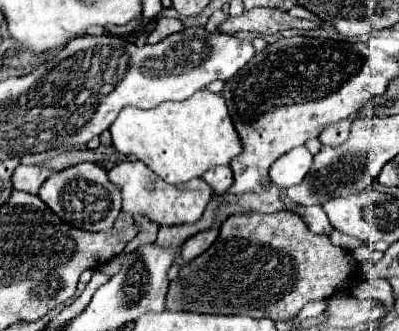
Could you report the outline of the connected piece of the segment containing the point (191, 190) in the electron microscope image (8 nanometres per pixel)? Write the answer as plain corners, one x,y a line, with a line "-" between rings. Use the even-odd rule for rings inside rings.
141,161
117,163
109,171
109,181
121,189
121,197
123,197
121,211
125,215
145,215
149,221
157,223
159,227
199,221
213,195
211,189
203,183
203,179
191,179
183,185
169,185

